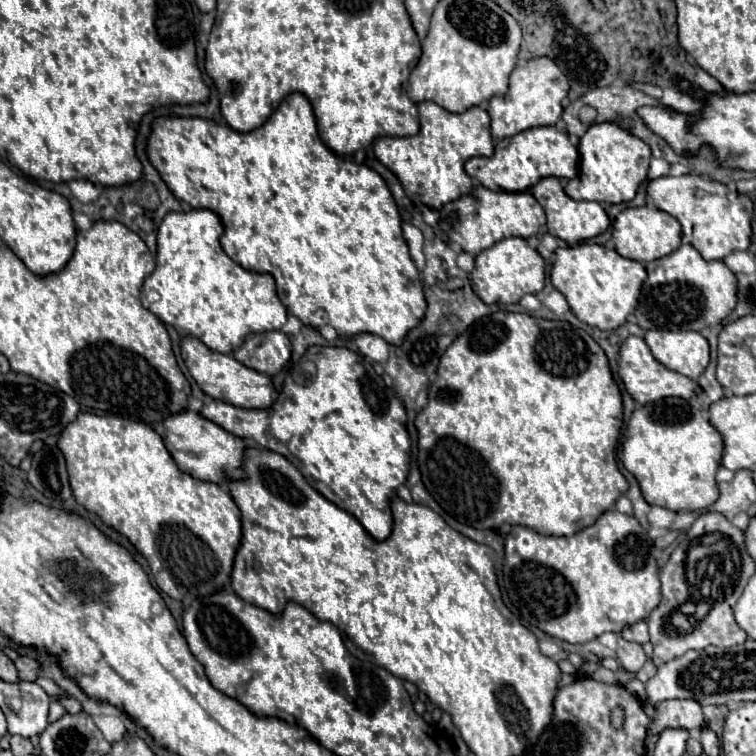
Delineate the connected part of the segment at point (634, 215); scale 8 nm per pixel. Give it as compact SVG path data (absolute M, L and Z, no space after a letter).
M654 207L624 209L616 217L616 223L612 227L612 241L616 245L616 251L622 257L634 259L634 261L640 261L640 263L656 261L660 257L670 255L672 251L676 251L680 247L680 239L682 239L680 223L672 215L668 215L666 211L660 211L660 209L654 209Z

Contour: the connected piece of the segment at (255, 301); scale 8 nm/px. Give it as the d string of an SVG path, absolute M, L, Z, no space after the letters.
M210 209L168 213L158 227L156 269L146 277L140 299L142 305L152 311L162 323L182 329L186 335L200 339L204 345L218 353L232 353L250 333L268 333L282 329L288 313L276 295L272 275L250 273L224 253L224 249L220 247L220 227L220 217Z

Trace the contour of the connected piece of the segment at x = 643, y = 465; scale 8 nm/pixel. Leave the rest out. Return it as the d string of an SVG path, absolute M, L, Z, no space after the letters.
M668 397L634 409L618 457L638 479L642 495L650 505L672 511L696 511L706 509L718 499L714 475L720 467L722 453L722 435L702 411L686 399Z

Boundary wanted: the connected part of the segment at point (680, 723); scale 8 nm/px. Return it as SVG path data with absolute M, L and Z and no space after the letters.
M672 699L662 701L656 707L656 717L650 719L648 737L660 733L666 727L684 727L684 729L700 729L704 725L702 707L690 699Z

